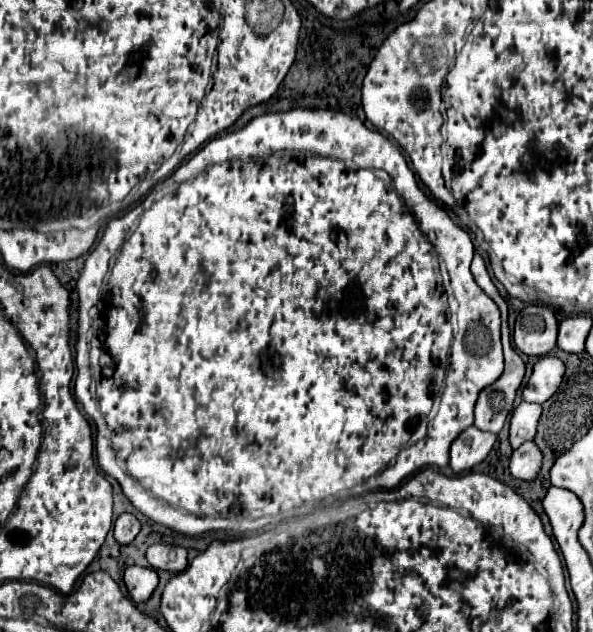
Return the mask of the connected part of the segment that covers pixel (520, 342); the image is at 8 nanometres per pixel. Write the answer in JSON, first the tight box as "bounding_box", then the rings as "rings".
{"bounding_box":[513,305,559,355],"rings":[[[527,305],[517,321],[513,339],[521,353],[525,355],[547,355],[557,347],[559,321],[549,307]]]}

